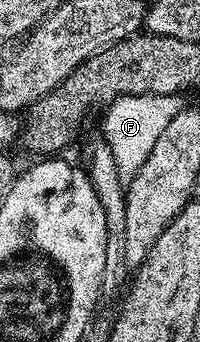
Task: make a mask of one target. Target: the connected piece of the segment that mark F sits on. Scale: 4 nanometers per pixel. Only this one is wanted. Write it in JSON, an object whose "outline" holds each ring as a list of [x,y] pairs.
{"outline":[[[120,95],[105,108],[101,138],[112,151],[120,176],[129,177],[138,172],[140,165],[148,159],[152,145],[156,145],[156,137],[168,129],[168,121],[182,110],[184,103],[180,100],[178,95]]]}

